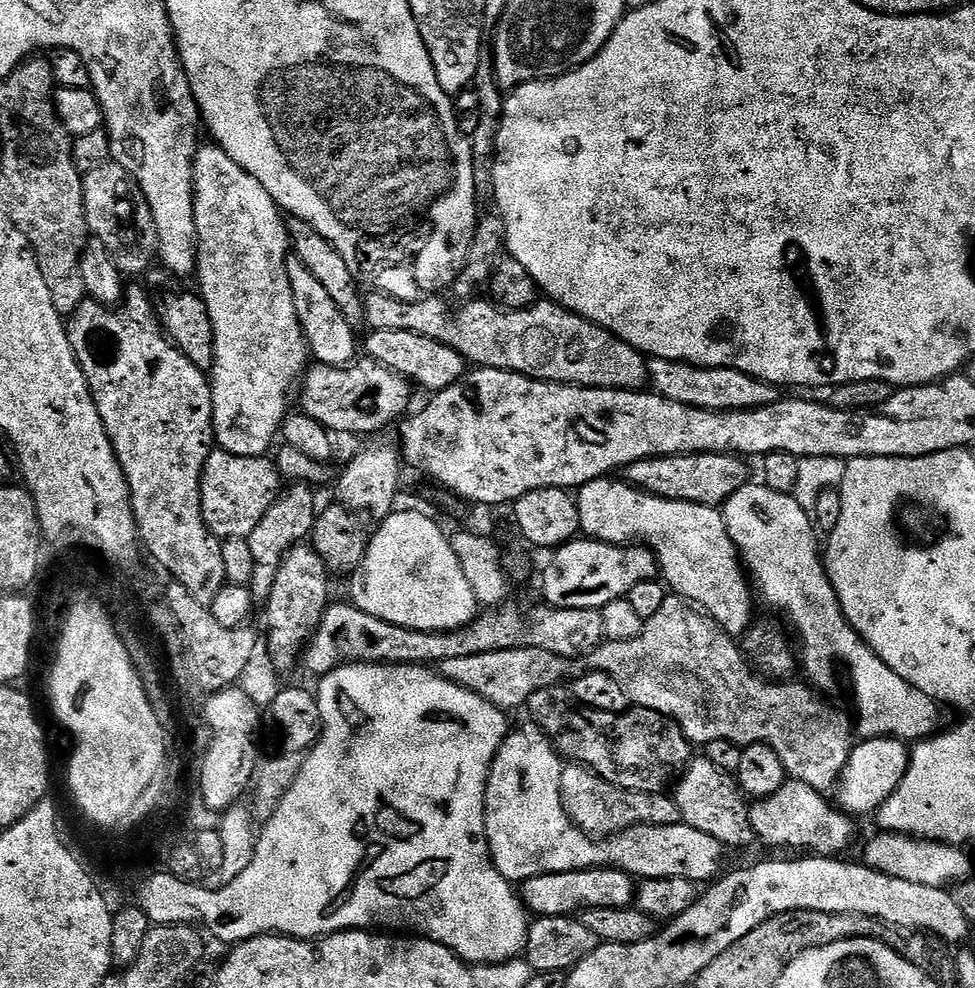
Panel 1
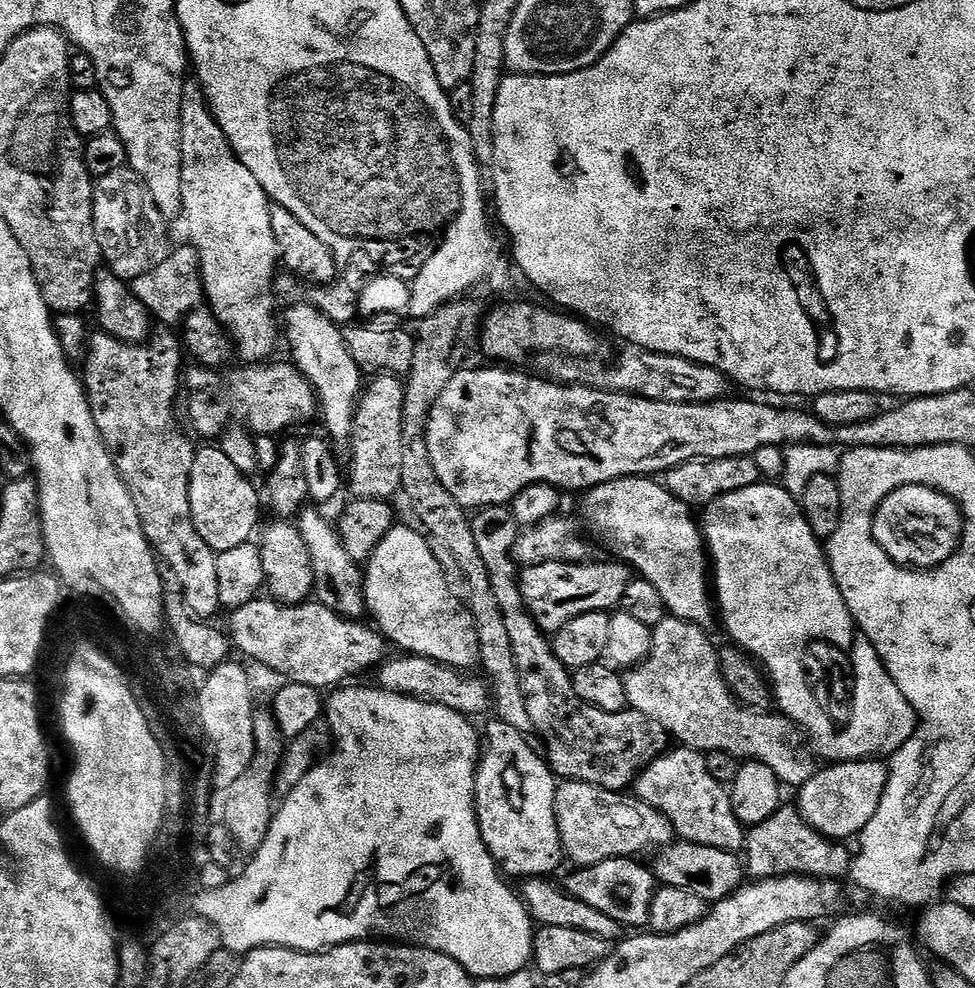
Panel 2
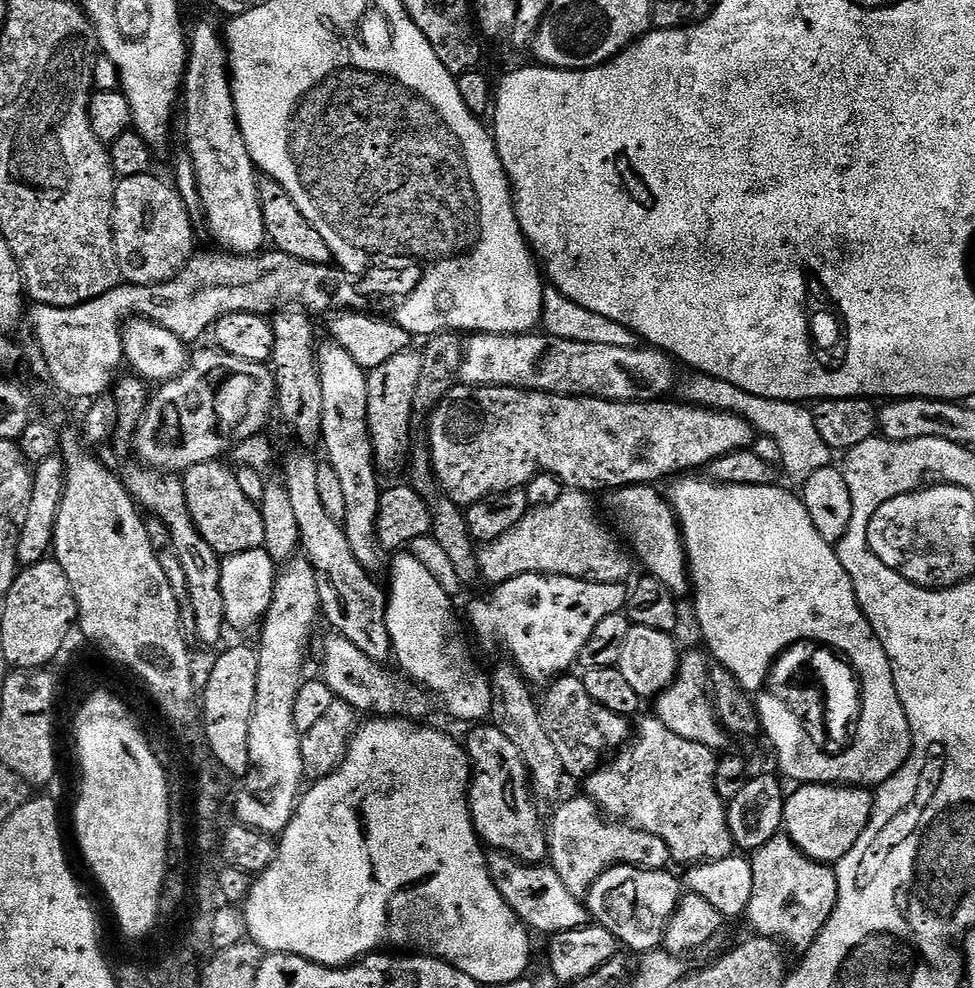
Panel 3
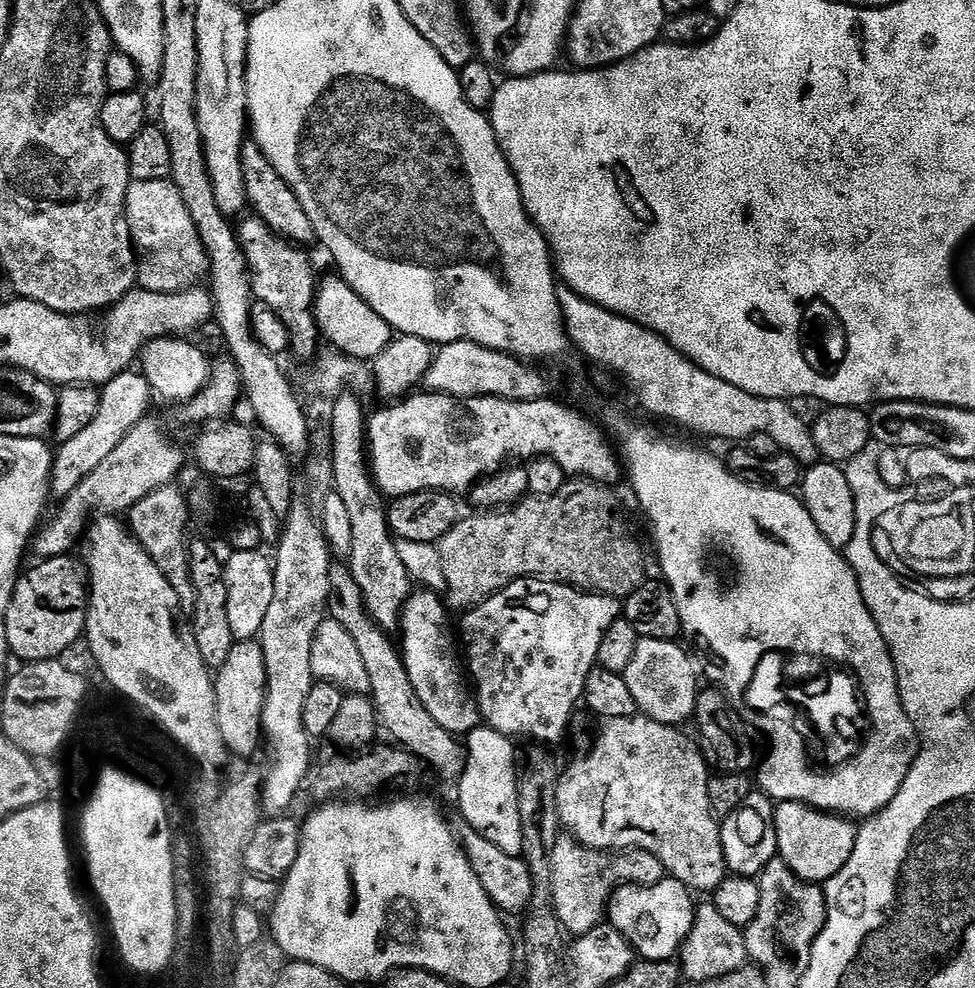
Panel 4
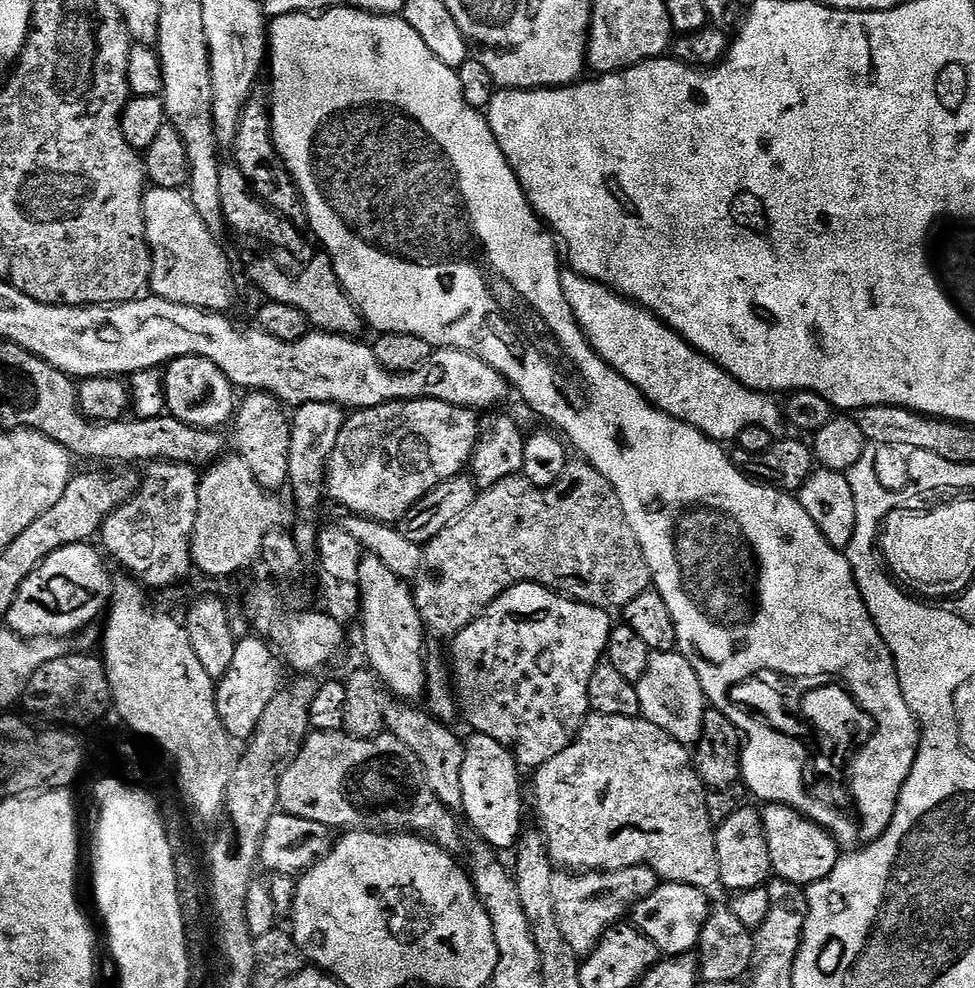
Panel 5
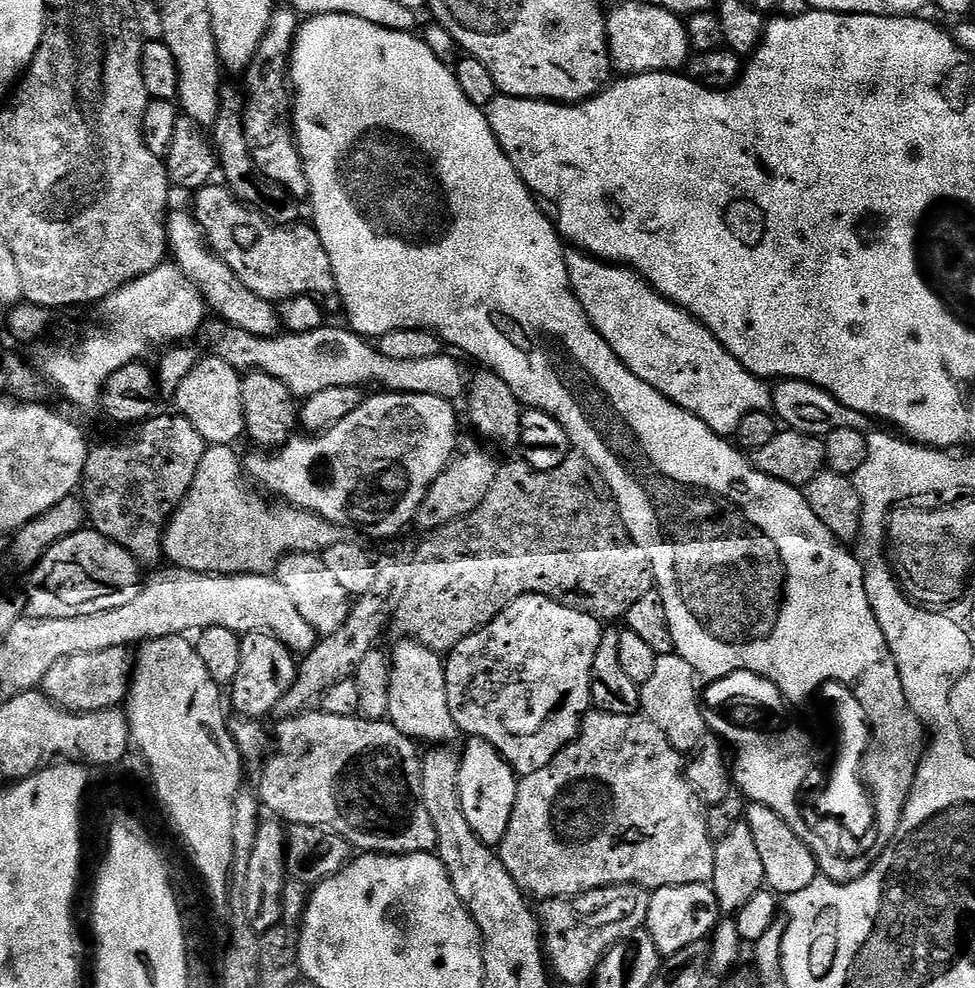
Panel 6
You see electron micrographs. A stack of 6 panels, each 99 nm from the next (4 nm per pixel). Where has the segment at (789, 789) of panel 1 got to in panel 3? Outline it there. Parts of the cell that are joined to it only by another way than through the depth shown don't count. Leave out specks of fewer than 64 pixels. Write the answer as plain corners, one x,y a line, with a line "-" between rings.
787,834
770,838
766,846
751,853
754,874
754,894
746,921
757,936
775,940
785,949
797,948
803,954
812,947
826,926
838,902
838,882
835,867
811,860

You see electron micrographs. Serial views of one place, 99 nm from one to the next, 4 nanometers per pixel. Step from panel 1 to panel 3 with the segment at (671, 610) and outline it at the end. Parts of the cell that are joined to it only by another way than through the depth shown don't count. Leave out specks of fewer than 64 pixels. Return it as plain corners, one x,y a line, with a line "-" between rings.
703,651
688,652
679,657
676,665
676,675
670,683
655,697
656,709
654,715
663,722
666,730
674,730
678,738
686,738
690,742
698,742
713,750
724,750
728,744
729,729
721,724
712,708
712,697
708,686
710,660

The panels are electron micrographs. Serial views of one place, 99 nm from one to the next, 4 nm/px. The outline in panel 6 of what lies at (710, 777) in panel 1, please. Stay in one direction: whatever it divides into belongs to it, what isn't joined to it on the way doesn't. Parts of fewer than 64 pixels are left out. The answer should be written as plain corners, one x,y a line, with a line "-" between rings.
589,710
584,716
584,720
580,724
580,735
576,737
572,743
567,744
561,752
553,758
550,762
550,766
542,766
542,770
534,770
534,774
529,776
519,777
516,786
516,801
514,802
514,814
510,818
510,826
502,842
498,846
498,855
500,860
506,866
506,870
510,870
510,874
514,878
514,882
520,887
520,891
527,894
529,897
535,898
540,896
541,901
546,900
558,900
561,898
571,898
573,896
581,896
583,892
589,892
595,888
607,888
610,884
641,884
642,887
649,890
655,890
657,888
665,888
666,886
682,886
683,884
706,884
711,885
714,878
714,854
716,853
716,846
708,829
708,813
706,811
706,805
703,800
697,796
696,791
692,789
691,784
688,782
686,775
686,760
681,753
677,752
675,746
668,741
666,734
661,728
659,728
653,720
649,720
647,716
643,714
637,714
635,716
615,716
614,714
606,714
605,712
598,712
595,710

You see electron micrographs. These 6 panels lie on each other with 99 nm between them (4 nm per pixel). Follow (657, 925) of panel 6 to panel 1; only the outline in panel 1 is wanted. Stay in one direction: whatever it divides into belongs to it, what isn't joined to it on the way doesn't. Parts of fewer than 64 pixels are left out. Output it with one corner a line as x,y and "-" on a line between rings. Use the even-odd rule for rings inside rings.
587,868
577,872
555,872
535,876
522,884
522,903
529,913
541,916
572,916
586,908
629,907
636,899
636,884
627,872
616,868
-
524,888
524,892
523,892
-
536,912
536,913
535,913

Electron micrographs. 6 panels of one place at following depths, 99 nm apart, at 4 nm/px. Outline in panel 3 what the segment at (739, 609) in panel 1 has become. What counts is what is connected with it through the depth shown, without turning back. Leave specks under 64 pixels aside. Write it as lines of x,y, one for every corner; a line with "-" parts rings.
630,484
627,488
609,491
607,515
610,520
612,515
611,523
615,531
626,541
635,559
639,563
640,560
644,563
643,571
647,575
658,578
658,582
665,584
672,591
673,596
680,598
683,597
683,592
685,595
690,588
683,537
680,535
680,528
671,503
665,497
663,500
655,492
656,490
655,487
646,484

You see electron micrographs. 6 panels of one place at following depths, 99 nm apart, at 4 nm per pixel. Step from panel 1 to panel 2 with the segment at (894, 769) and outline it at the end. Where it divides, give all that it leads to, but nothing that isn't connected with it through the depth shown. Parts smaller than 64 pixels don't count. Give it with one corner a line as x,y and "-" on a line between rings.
880,758
847,760
844,764
829,763
821,772
820,769
813,771
810,782
799,788
800,814
811,828
829,840
851,841
851,836
852,839
859,837
870,818
878,814
878,802
882,802
887,781
888,764

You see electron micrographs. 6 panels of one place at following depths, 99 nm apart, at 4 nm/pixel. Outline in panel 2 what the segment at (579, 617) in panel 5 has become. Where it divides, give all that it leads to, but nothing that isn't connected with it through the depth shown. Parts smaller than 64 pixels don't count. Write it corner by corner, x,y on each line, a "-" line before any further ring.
546,562
525,567
520,576
520,589
536,623
545,633
554,634
587,612
608,612
619,605
626,586
634,579
634,573
623,562
612,564
563,564

